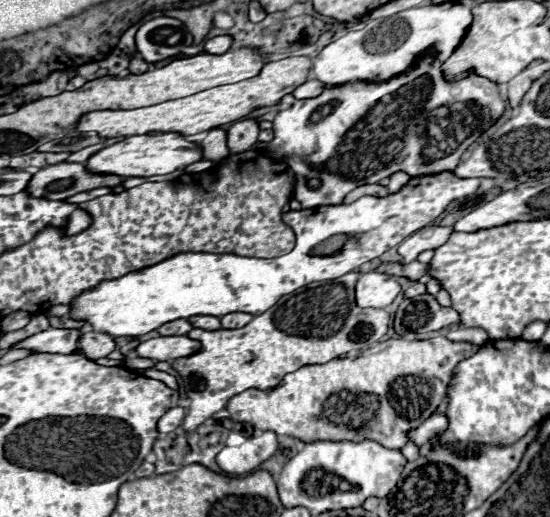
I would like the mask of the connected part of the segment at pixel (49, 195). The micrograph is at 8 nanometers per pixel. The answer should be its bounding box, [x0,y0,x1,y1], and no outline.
[26,163,122,201]

